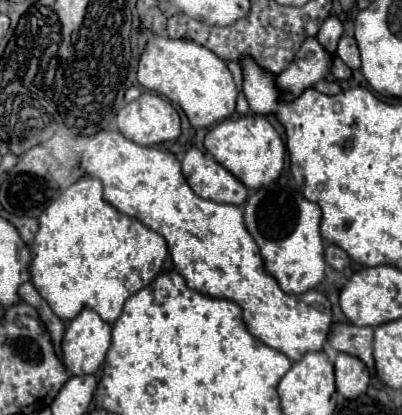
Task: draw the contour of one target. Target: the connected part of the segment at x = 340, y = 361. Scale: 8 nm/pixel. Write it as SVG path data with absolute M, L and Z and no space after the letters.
M339 353L335 359L335 385L337 391L345 399L357 399L367 391L369 371L367 367L353 355Z

